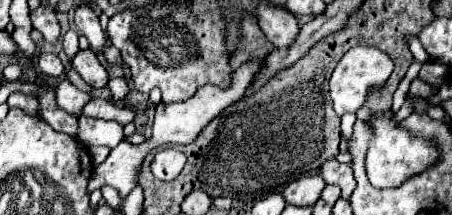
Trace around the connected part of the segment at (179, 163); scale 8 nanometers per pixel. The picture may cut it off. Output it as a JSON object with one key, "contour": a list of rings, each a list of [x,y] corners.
{"contour":[[[164,148],[156,154],[154,164],[152,164],[152,174],[160,180],[174,180],[186,164],[184,152],[176,148]]]}

